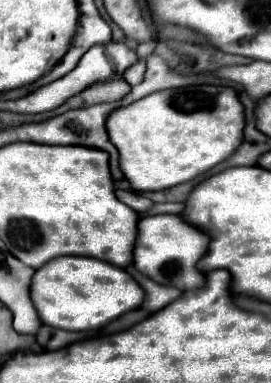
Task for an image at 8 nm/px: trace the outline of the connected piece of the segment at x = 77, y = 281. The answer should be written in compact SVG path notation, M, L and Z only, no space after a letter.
M62 256L50 260L46 266L36 270L32 278L32 302L42 314L42 322L52 328L68 332L98 330L120 318L122 314L142 306L144 290L138 282L122 268L98 262L96 258Z

